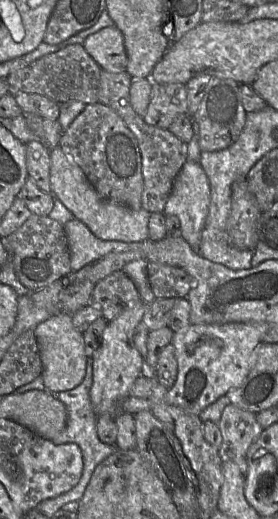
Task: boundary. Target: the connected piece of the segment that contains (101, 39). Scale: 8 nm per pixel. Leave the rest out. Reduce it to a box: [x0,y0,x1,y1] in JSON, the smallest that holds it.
[83,27,128,72]

